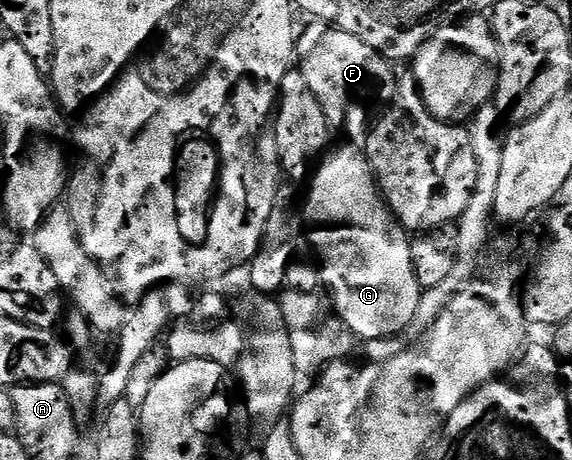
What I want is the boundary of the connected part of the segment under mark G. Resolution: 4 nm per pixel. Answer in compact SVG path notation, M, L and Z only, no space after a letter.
M344 145L341 149L334 149L319 162L320 170L318 165L311 174L312 186L308 189L308 202L302 210L307 240L309 237L313 247L320 252L323 284L326 289L328 285L332 292L332 305L336 308L337 315L344 320L343 328L353 338L360 337L359 340L365 342L403 334L403 329L407 330L411 326L418 311L422 292L414 275L412 241L404 226L392 216L392 210L376 184L376 176L372 173L363 148L356 146L355 149L352 145Z

